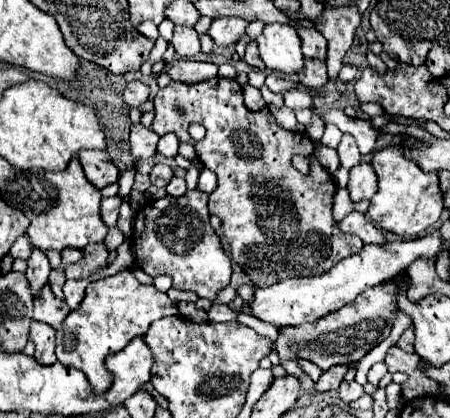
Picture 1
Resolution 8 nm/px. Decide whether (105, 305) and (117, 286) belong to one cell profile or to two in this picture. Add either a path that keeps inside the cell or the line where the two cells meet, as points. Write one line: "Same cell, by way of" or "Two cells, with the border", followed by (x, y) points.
Same cell, by way of (107, 291)

